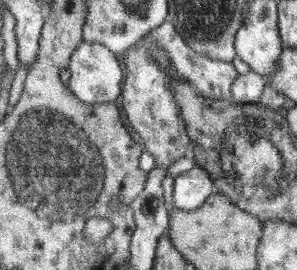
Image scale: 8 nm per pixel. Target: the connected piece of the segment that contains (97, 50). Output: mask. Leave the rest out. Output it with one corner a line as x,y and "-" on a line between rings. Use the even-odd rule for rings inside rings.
83,40
79,48
73,53
69,66
71,80
67,82
67,87
87,106
114,101
120,102
122,96
121,84
125,80
123,66
121,55
115,54
115,51
111,51
109,47
101,43

